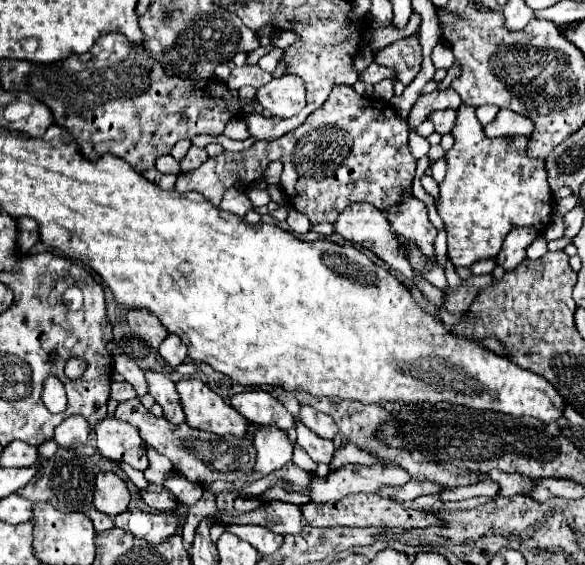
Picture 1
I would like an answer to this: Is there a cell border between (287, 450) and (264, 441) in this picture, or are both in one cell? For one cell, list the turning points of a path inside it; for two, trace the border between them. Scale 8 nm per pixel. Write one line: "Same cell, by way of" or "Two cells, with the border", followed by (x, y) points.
Same cell, by way of (275, 445)

